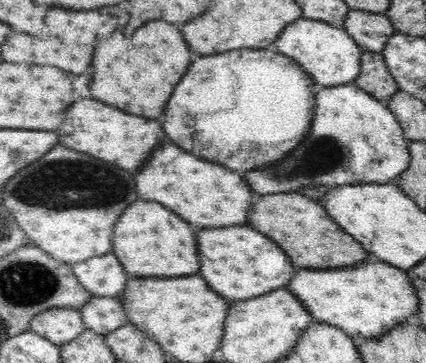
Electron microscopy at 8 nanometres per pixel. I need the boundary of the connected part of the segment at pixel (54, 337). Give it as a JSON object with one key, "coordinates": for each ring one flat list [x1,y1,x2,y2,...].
{"coordinates":[[53,307,30,320,29,331,62,345,86,329,78,309]]}

